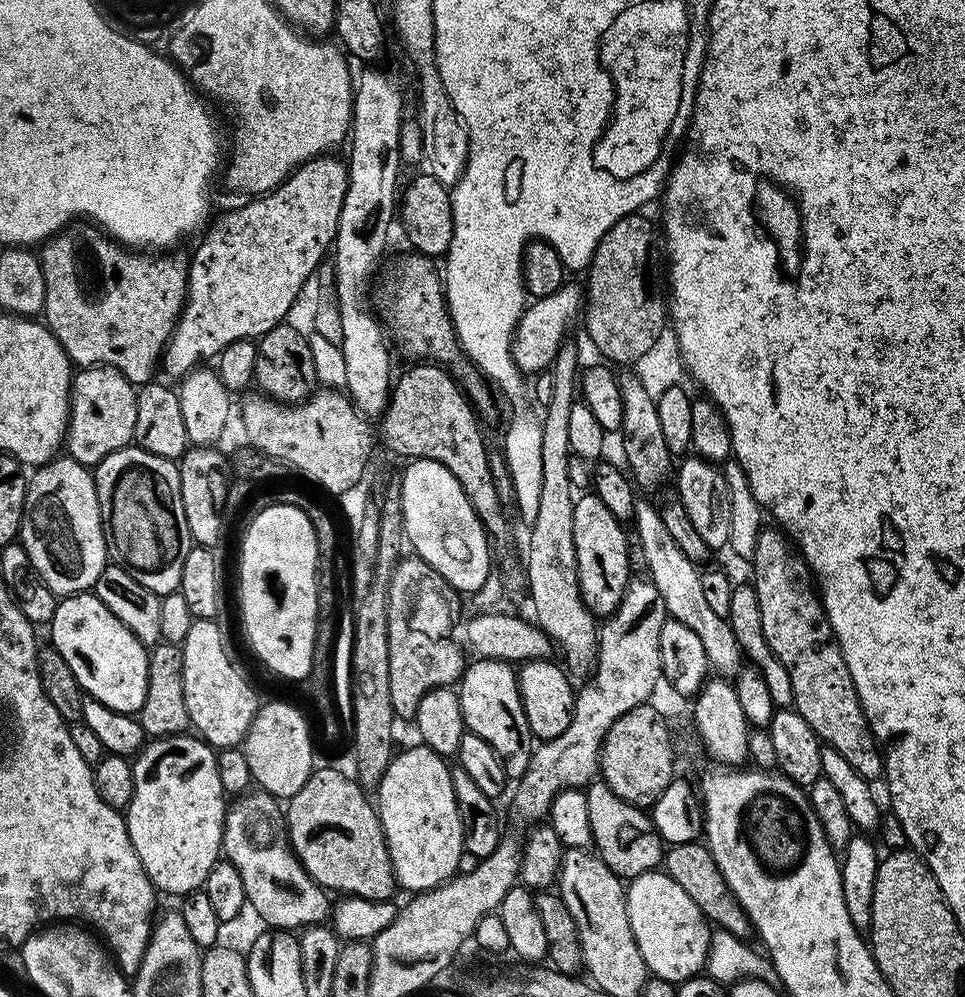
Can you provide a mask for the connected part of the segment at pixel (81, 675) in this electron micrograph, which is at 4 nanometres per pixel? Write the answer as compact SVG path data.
M91 591L65 596L54 610L51 647L66 658L81 688L115 712L139 713L146 698L149 649Z

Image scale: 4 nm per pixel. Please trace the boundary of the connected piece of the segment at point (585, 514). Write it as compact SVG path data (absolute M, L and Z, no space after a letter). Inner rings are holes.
M595 494L579 497L574 506L574 550L578 558L578 582L580 593L592 615L597 618L607 618L615 612L622 602L624 591L628 588L630 573L628 573L628 540L624 537L625 525L606 510L606 505Z

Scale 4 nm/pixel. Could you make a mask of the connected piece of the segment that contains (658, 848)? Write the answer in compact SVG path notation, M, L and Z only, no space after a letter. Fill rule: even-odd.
M596 778L587 785L584 792L586 814L590 814L591 847L600 861L614 874L631 882L634 877L661 867L666 845L652 826L649 813L643 807L628 804L610 790L603 780Z

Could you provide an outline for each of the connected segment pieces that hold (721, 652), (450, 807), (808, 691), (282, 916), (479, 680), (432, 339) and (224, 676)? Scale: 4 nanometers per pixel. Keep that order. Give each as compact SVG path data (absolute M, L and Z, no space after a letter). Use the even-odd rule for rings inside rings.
M652 505L648 512L640 512L640 523L634 526L634 533L640 539L640 548L644 551L644 560L648 563L647 575L654 586L658 586L658 594L662 594L662 602L669 617L682 622L684 626L690 626L690 630L698 634L698 639L706 650L709 669L717 677L735 678L742 667L738 638L734 638L734 630L728 625L727 619L714 614L714 610L706 603L702 591L701 569L678 548L678 544L666 530L666 523L662 522L660 508L652 512L656 506Z
M416 742L413 748L408 748L405 752L397 751L386 766L381 782L375 788L374 797L374 807L380 816L392 872L401 889L405 888L408 894L428 892L457 875L460 859L465 851L464 823L460 817L458 802L454 798L452 768L445 757L423 742Z
M771 526L761 527L758 534L758 546L754 550L750 567L756 575L754 587L758 594L758 606L762 610L762 634L774 650L774 658L786 666L786 674L790 674L790 683L794 686L794 698L792 703L798 714L810 722L810 730L827 747L838 750L862 778L870 782L876 782L876 779L883 777L886 772L886 760L879 752L878 741L872 735L872 727L868 724L866 714L860 705L858 694L854 690L854 682L850 678L850 670L846 670L846 658L842 658L842 650L836 641L836 635L832 629L833 621L826 614L824 601L818 595L814 587L814 577L811 568L805 562L804 557L800 555L799 548L779 527Z
M249 790L243 794L237 795L233 800L236 801L234 801L233 804L231 801L231 803L227 805L224 813L224 842L222 845L222 852L227 860L237 868L238 874L242 874L242 886L246 886L246 898L248 899L250 908L253 908L253 910L268 923L265 925L271 926L276 930L304 930L311 925L323 925L325 921L331 917L332 909L334 907L333 901L328 901L328 899L330 899L329 893L321 888L319 884L313 882L310 878L310 874L306 874L306 870L302 866L300 859L292 853L292 845L288 843L286 812L282 807L281 801L263 790Z
M477 659L475 663L473 668L472 665L465 667L458 681L464 727L495 750L503 763L505 777L519 778L528 768L528 757L534 751L534 737L526 722L517 669L502 660Z
M419 254L412 256L400 256L396 260L396 268L392 268L380 280L376 288L376 300L374 296L374 308L386 329L387 335L412 358L427 358L441 366L447 366L452 375L456 377L461 388L464 389L469 400L481 413L488 412L492 408L492 392L489 381L481 375L476 365L464 355L459 340L456 339L456 328L452 325L452 315L448 312L448 301L444 298L444 285L441 273L431 259Z
M193 620L182 645L182 690L186 694L188 723L205 744L216 750L243 745L244 735L256 716L256 692L232 661L224 645L224 632L216 620Z

